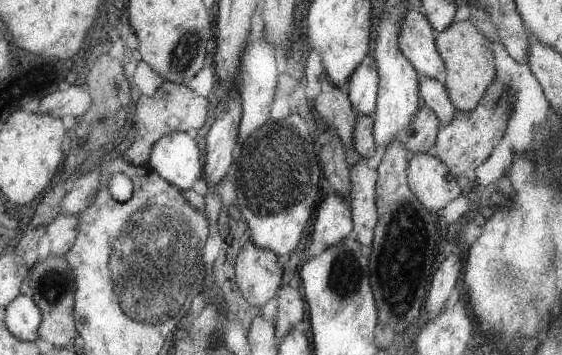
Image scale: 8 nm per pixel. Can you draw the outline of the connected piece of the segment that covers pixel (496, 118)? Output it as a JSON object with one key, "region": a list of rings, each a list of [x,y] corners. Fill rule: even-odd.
{"region":[[[494,81],[479,100],[477,108],[469,113],[457,112],[449,125],[440,126],[434,145],[437,157],[450,166],[451,173],[455,174],[455,177],[463,175],[467,179],[474,180],[476,169],[479,166],[486,166],[493,150],[505,135],[516,100],[515,93],[517,90],[513,90],[510,84],[504,85],[500,81]]]}

